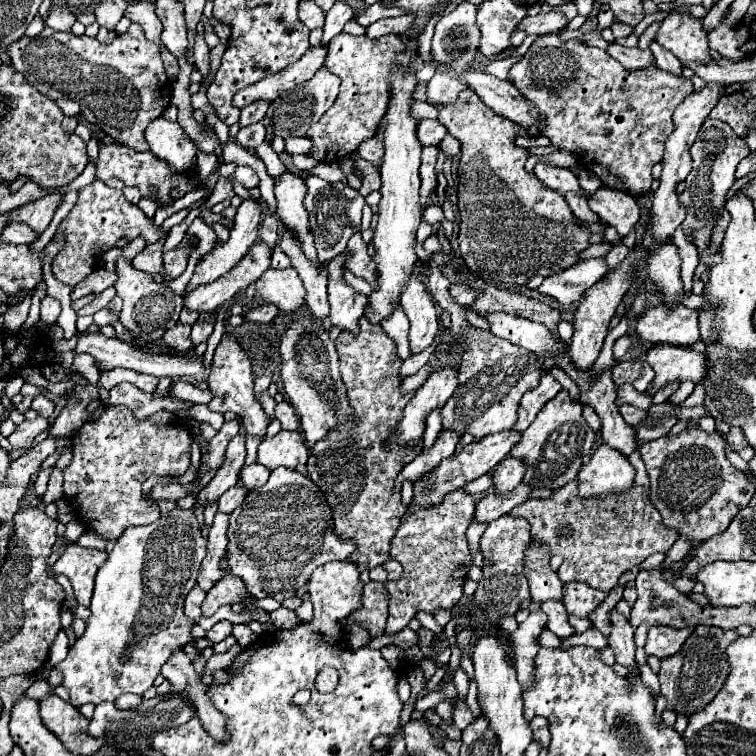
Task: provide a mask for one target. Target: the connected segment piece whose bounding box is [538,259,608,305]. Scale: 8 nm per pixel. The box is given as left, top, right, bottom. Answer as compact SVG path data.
M590 259L584 263L578 263L576 267L570 267L568 271L562 271L558 275L546 277L540 285L540 293L558 299L562 305L572 305L578 301L592 283L598 283L604 273L608 273L604 259Z

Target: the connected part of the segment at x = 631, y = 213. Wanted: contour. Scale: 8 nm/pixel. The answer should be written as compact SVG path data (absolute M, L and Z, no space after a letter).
M600 187L590 199L588 205L592 211L608 225L616 227L618 233L624 237L628 235L640 221L640 207L638 201L620 191L612 191L608 187Z

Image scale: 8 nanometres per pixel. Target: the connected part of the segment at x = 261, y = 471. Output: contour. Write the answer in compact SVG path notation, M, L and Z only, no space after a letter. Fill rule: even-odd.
M252 463L240 471L240 479L248 487L248 491L256 491L258 487L262 487L268 481L268 475L270 475L270 471L264 469L264 465L260 465L260 463Z

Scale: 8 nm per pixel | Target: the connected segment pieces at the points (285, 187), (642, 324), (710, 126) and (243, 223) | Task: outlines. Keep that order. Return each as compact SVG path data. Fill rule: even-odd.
M286 169L278 177L274 177L274 193L278 201L276 213L282 219L284 227L298 239L304 255L318 267L318 271L328 273L328 263L318 261L314 235L310 233L310 227L308 227L310 221L308 221L308 211L304 207L304 197L306 197L304 179Z
M664 305L648 309L636 319L634 331L642 341L648 343L694 345L700 339L698 309L688 309L684 305L674 307L672 311L668 311Z
M706 119L698 131L698 137L690 149L692 155L692 171L684 179L686 189L678 195L680 205L686 209L686 219L680 225L686 239L694 243L694 231L710 227L714 231L716 221L722 217L722 207L728 199L730 189L734 187L734 173L738 163L746 157L748 145L744 139L740 139L726 123L716 121L716 119Z
M254 197L244 199L236 211L230 239L226 243L218 243L214 251L196 265L188 289L212 283L214 279L228 273L248 253L250 245L258 239L262 217L264 217L264 205L260 203L260 199Z

